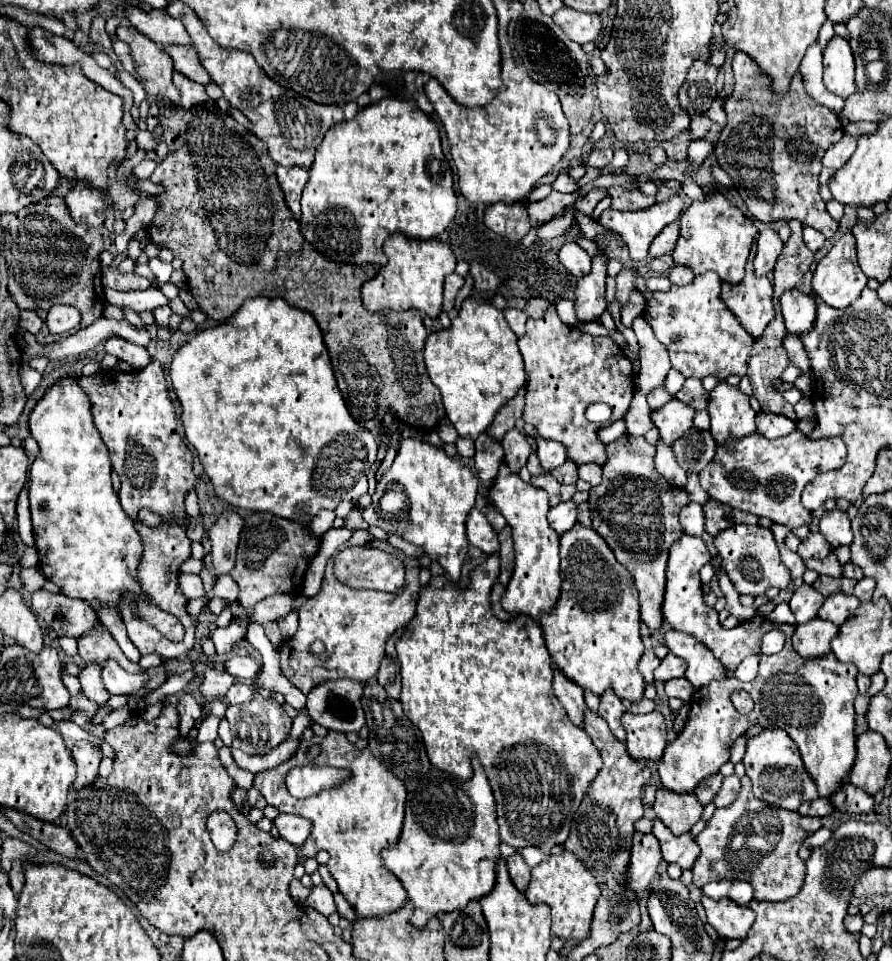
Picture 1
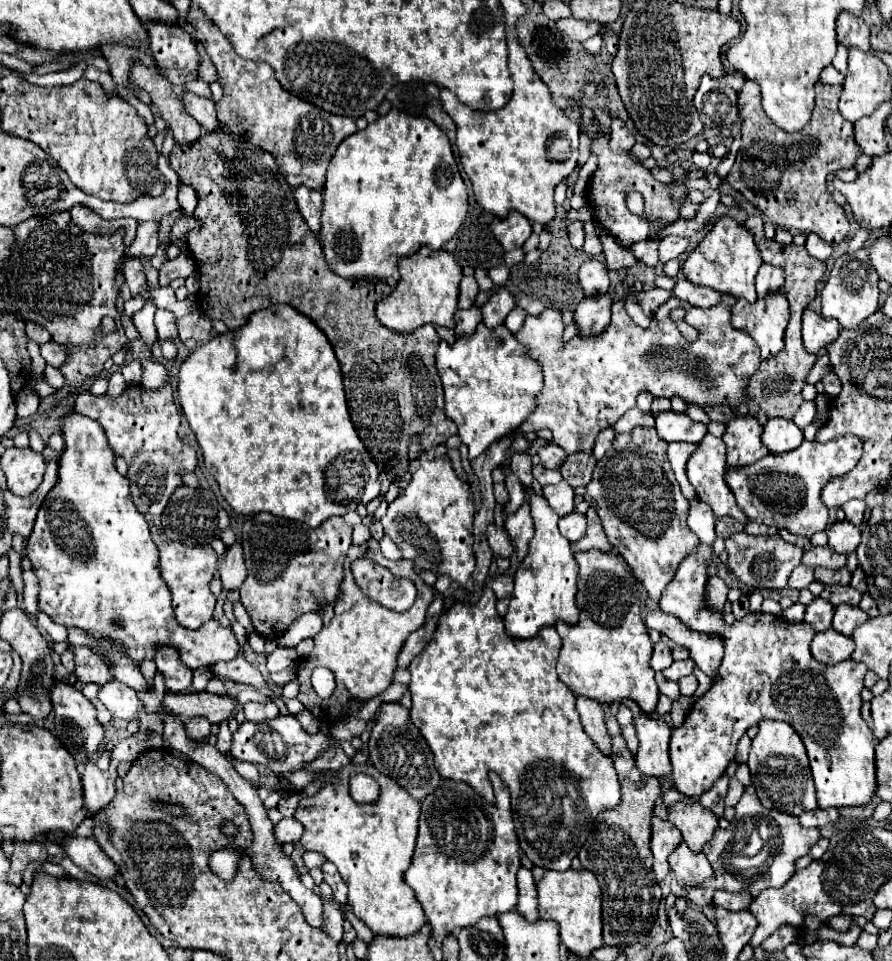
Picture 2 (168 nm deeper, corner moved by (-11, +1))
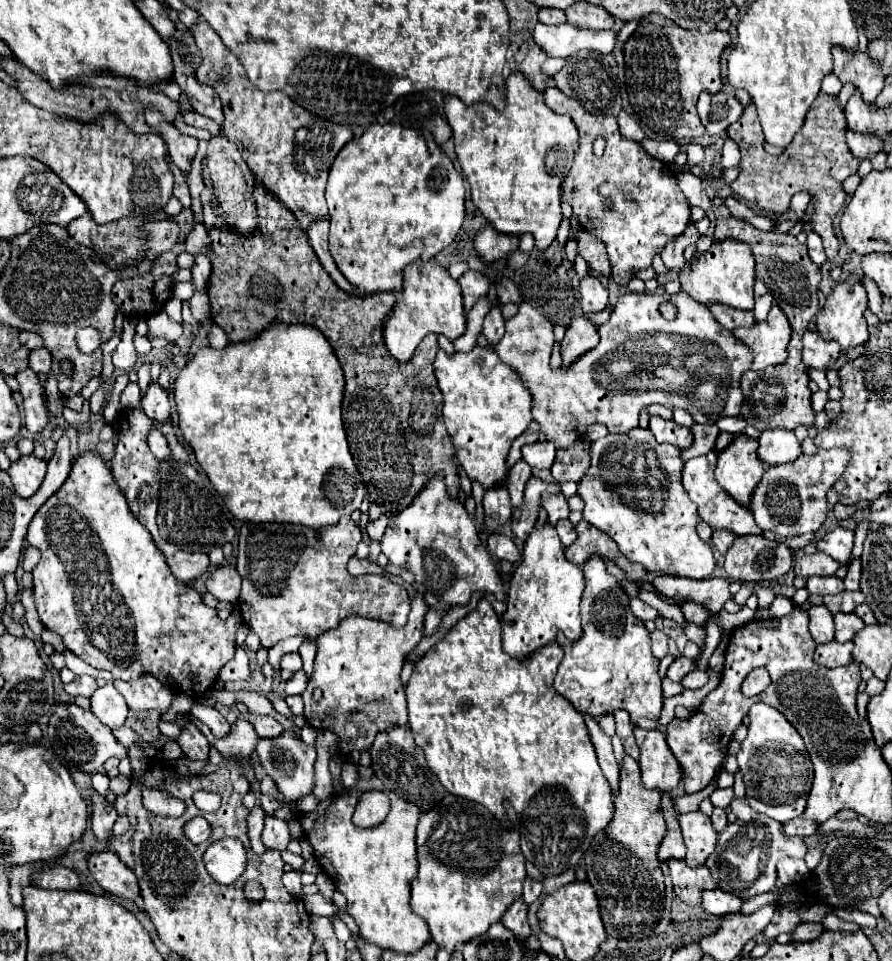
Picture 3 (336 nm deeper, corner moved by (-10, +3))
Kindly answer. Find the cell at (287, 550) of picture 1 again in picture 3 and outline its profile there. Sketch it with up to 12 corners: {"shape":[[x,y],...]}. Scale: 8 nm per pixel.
{"shape":[[351,518],[247,522],[239,610],[265,648],[349,614],[407,622],[411,598],[345,566]]}

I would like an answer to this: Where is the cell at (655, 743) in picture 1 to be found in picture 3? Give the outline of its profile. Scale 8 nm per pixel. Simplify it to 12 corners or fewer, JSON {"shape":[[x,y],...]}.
{"shape":[[659,728],[633,730],[645,788],[673,790],[681,766]]}

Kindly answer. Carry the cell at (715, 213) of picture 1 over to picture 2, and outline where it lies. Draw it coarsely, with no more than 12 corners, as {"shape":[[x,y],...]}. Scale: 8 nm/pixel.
{"shape":[[720,218],[682,264],[684,276],[756,302],[754,236]]}

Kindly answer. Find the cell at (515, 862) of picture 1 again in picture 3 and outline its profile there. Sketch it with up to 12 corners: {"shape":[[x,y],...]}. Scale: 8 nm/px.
{"shape":[[517,898],[503,924],[519,938],[527,940],[531,934],[527,922],[527,904]]}

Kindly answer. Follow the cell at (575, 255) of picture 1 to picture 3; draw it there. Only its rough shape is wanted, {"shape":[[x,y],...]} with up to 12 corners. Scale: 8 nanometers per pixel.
{"shape":[[599,276],[581,280],[581,304],[585,314],[607,306],[607,288]]}

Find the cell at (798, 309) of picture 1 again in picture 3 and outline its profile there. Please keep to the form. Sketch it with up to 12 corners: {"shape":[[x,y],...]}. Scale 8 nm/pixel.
{"shape":[[817,330],[803,334],[803,362],[827,368],[839,356],[839,342]]}

